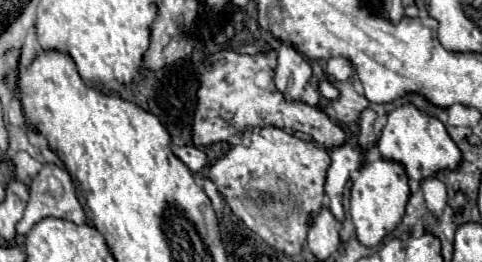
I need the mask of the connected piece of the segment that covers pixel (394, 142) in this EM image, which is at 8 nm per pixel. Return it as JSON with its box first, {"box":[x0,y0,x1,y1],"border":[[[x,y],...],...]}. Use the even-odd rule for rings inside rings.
{"box":[377,104,463,182],"border":[[[403,104],[387,116],[387,124],[381,138],[377,140],[377,148],[385,160],[401,164],[407,172],[407,178],[415,182],[425,180],[427,176],[435,176],[441,170],[459,168],[459,160],[463,160],[457,144],[451,140],[445,126],[437,118],[419,112],[411,104]]]}

